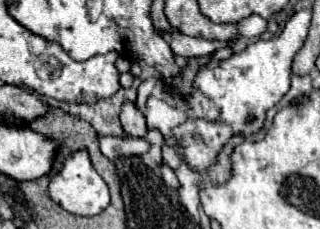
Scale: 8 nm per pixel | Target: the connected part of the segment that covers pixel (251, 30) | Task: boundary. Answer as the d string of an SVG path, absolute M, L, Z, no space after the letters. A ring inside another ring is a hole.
M248 16L238 22L238 34L246 38L258 38L266 32L266 20L260 16Z

